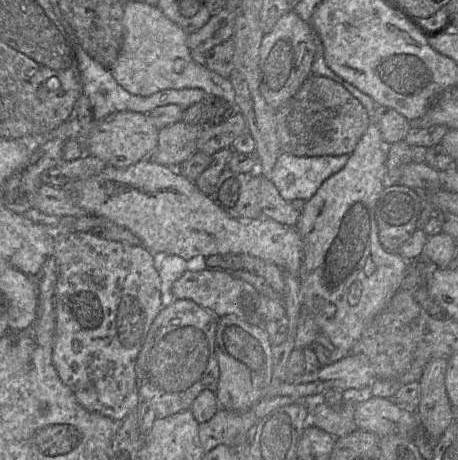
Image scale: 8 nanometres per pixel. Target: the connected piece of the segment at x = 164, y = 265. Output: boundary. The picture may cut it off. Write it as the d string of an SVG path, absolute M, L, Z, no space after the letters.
M153 253L153 258L154 266L161 280L161 295L164 306L167 302L171 302L174 299L172 295L173 283L179 279L185 271L194 268L187 260L177 255Z

